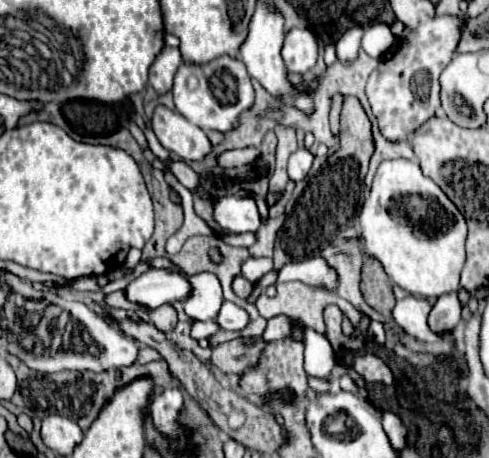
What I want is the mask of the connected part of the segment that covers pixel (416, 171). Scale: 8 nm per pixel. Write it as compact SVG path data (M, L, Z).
M388 159L382 161L374 179L368 197L360 205L360 239L364 239L362 245L362 255L364 257L374 257L380 261L382 269L386 275L408 291L414 297L424 297L424 299L436 299L444 293L452 293L460 285L460 271L466 259L464 253L464 241L466 241L466 221L462 213L458 213L456 205L444 195L444 191L428 177L422 175L420 165L416 161L408 159Z

